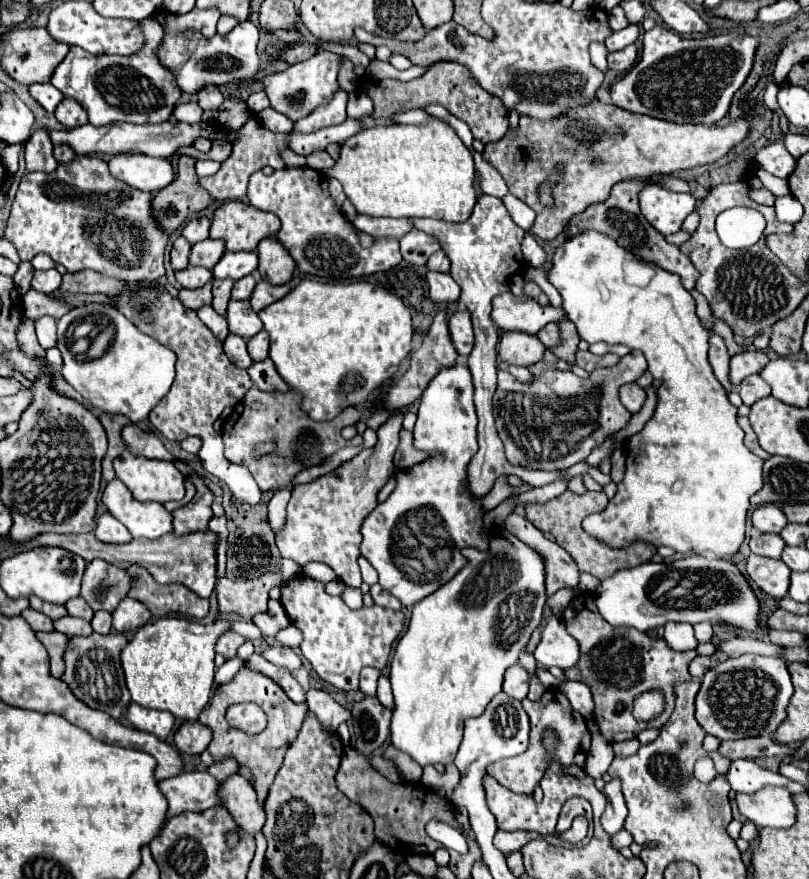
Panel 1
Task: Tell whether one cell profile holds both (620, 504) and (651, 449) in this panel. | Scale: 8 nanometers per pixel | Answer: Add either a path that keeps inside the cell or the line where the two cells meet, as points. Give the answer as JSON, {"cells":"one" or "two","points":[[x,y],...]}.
{"cells":"one","points":[[625,509],[648,470]]}

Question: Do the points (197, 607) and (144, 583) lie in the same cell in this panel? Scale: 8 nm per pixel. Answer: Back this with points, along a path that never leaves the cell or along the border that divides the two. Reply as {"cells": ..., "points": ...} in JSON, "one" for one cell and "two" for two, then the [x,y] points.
{"cells":"one","points":[[178,594]]}

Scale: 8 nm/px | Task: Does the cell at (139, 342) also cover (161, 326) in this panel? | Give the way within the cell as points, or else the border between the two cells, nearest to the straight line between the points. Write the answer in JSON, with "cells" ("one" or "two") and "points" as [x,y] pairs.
{"cells":"two","points":[[116,306],[142,332],[167,345],[177,356],[175,378],[172,387],[150,412],[147,421]]}

